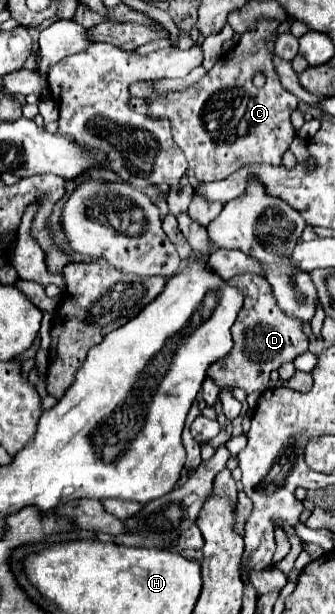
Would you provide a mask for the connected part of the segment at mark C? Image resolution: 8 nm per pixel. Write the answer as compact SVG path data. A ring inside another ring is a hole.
M261 19L259 23L257 23L257 27L255 29L251 29L251 31L247 31L247 33L243 33L241 35L241 41L237 43L237 47L229 53L229 55L223 55L219 61L217 61L217 65L205 75L205 77L201 77L193 87L189 87L187 91L175 91L175 93L165 93L165 95L153 95L153 97L149 97L147 101L149 101L149 117L155 117L155 119L169 119L169 123L171 123L171 133L173 133L173 139L175 139L175 143L183 149L183 153L185 153L185 157L187 157L187 163L189 163L189 169L193 171L193 175L197 177L197 181L219 181L219 179L225 179L227 175L231 175L233 171L237 171L237 167L243 167L243 165L249 165L249 163L269 163L269 165L281 165L281 157L283 157L283 153L289 149L289 143L291 143L291 139L295 137L295 131L293 131L293 127L291 127L291 113L297 109L297 97L295 95L291 95L289 91L285 91L283 89L283 85L279 83L279 77L277 77L277 73L273 71L273 63L271 63L271 55L273 55L273 41L275 41L275 29L277 29L277 21L265 21L265 19ZM257 71L263 71L265 75L267 75L267 81L265 81L265 85L259 89L259 87L255 87L253 85L253 75L257 73Z

